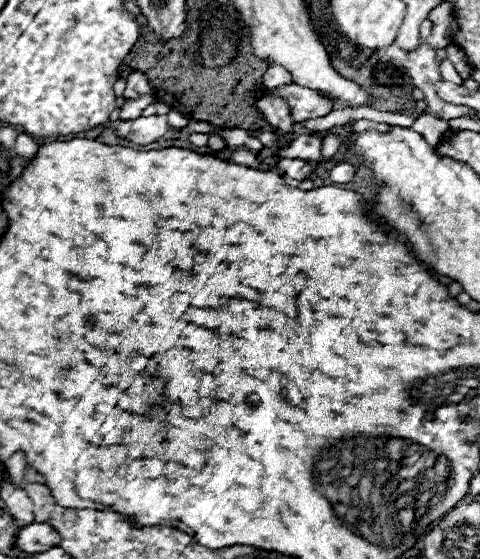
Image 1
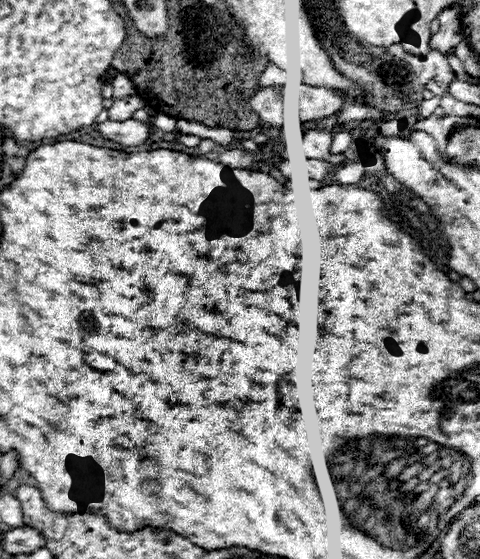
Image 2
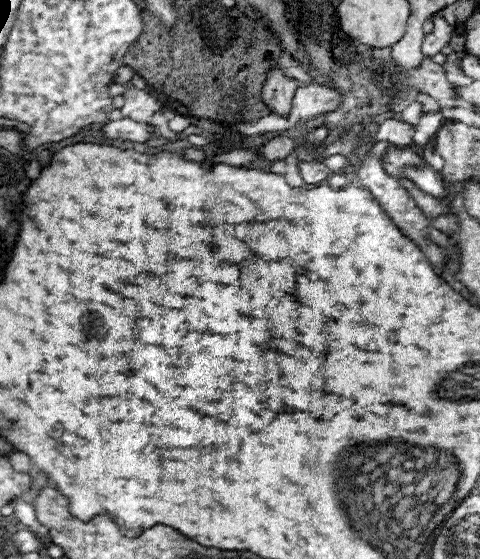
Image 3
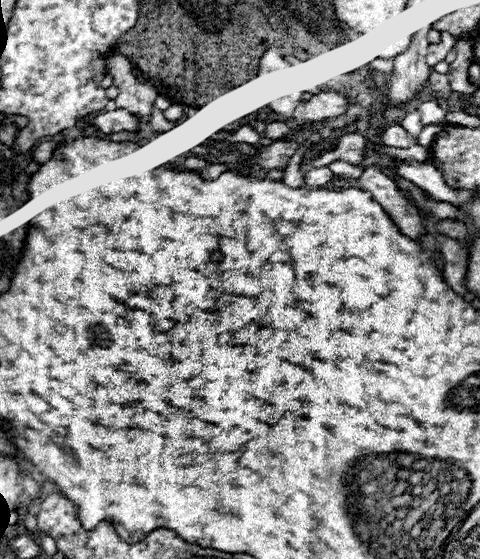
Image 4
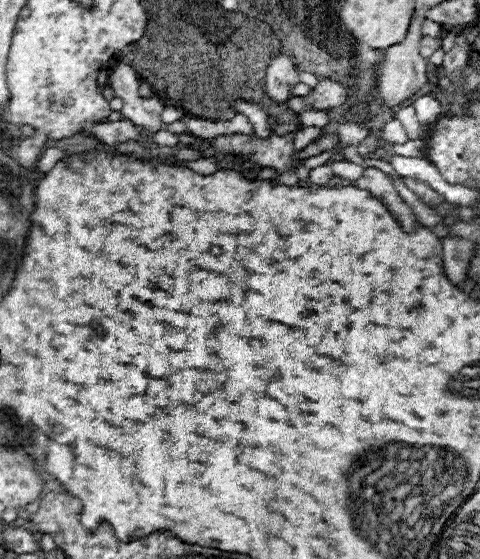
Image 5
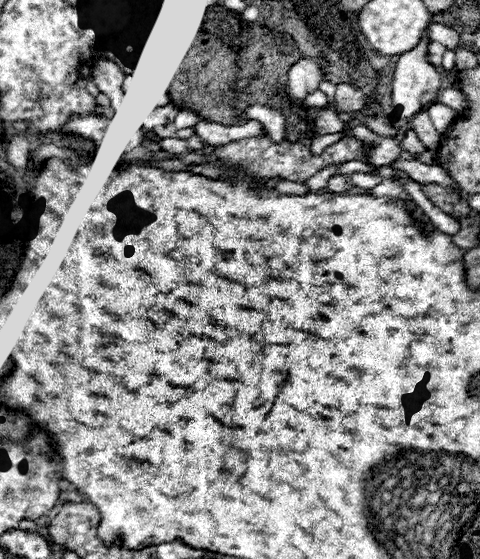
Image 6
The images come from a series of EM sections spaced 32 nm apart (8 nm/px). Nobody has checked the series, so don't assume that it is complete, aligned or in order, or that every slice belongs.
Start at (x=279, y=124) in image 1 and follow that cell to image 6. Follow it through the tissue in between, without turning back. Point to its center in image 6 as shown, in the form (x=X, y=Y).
(x=304, y=78)

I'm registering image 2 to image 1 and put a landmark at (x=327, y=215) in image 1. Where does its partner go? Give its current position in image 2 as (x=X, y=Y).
(x=335, y=214)

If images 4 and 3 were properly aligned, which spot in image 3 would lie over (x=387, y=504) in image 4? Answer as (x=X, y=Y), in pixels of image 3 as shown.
(x=382, y=494)

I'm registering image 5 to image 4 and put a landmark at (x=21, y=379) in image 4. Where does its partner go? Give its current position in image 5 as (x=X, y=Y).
(x=19, y=375)

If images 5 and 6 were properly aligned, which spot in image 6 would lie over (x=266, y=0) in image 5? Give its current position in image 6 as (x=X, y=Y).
(x=287, y=9)

